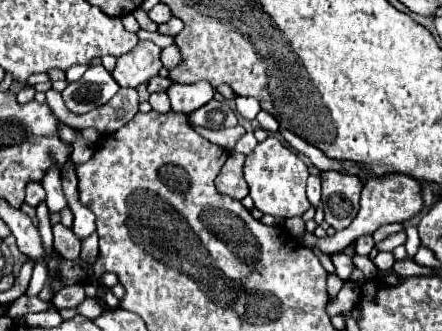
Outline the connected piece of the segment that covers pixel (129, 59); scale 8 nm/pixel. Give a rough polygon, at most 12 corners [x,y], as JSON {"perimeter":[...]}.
{"perimeter":[[139,41],[111,75],[137,87],[159,75],[161,47]]}

